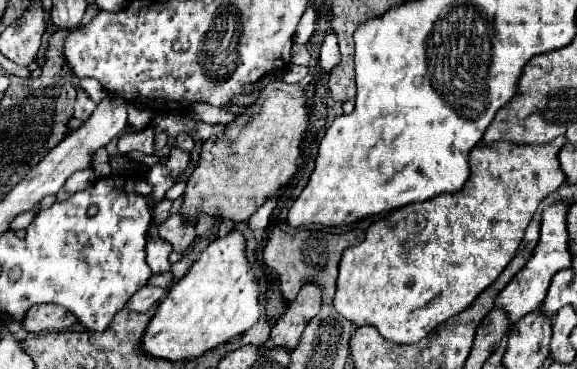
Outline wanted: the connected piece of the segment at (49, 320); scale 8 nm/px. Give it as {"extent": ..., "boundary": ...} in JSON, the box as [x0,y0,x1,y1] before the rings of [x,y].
{"extent":[22,304,76,334],"boundary":[[[36,304],[32,306],[24,318],[22,318],[22,328],[34,334],[40,334],[44,330],[52,330],[52,332],[60,332],[70,328],[76,322],[76,318],[72,320],[72,314],[56,304]]]}

